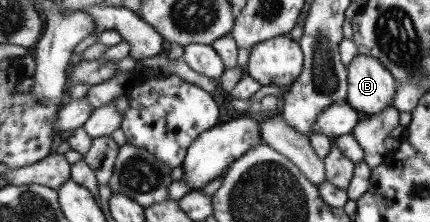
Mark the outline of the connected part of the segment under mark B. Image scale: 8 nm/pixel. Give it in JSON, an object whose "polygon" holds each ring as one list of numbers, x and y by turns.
{"polygon":[[357,54,345,69,345,100,354,110,371,115,391,106,391,98,397,83,376,58]]}

